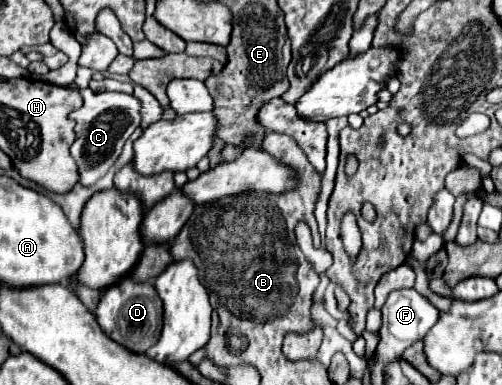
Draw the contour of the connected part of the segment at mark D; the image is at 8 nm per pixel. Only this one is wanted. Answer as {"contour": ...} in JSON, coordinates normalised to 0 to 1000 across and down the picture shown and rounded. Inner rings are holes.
{"contour":[[[261,719],[241,725],[201,771],[201,787],[193,797],[193,839],[225,886],[249,896],[269,917],[289,917],[305,891],[313,891],[325,849],[325,787],[313,766],[309,740],[301,730],[281,735]]]}

